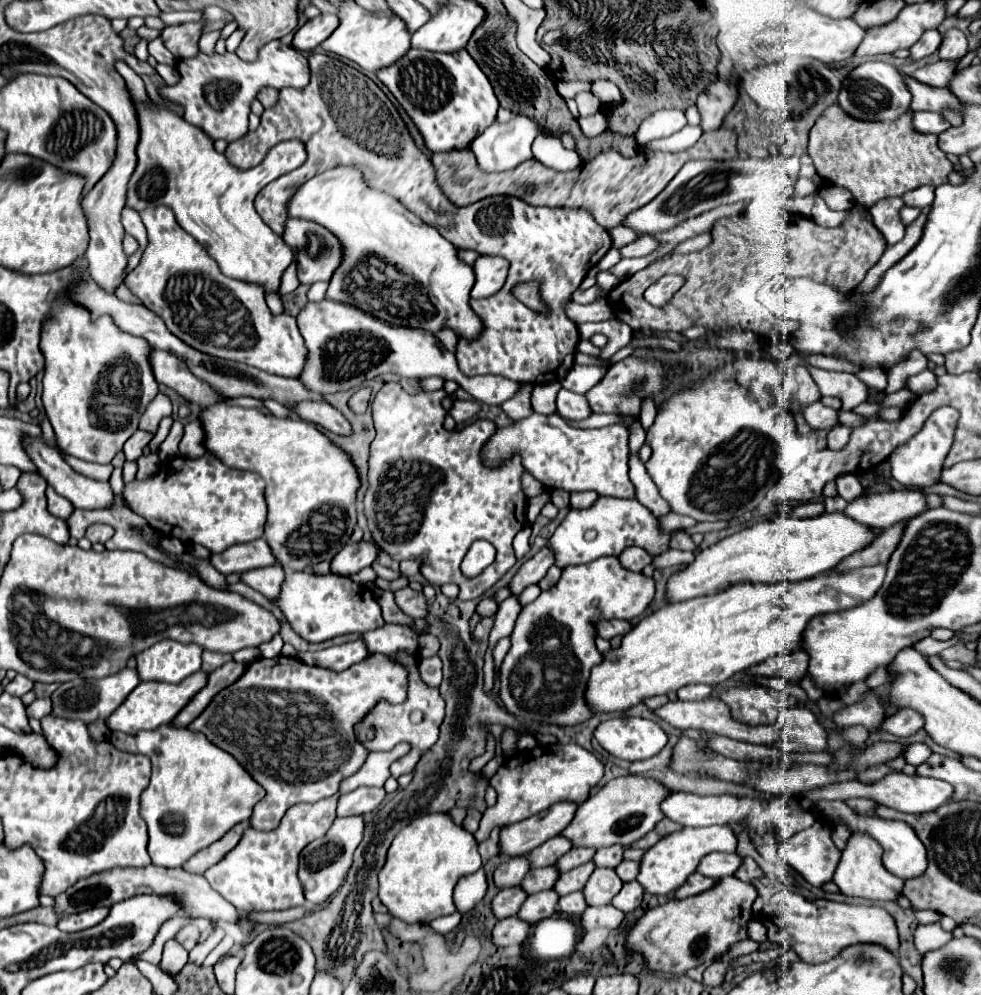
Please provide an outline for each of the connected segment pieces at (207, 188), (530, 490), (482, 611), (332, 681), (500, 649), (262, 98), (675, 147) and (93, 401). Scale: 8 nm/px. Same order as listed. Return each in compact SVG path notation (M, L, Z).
M133 100L139 120L139 144L137 144L137 168L127 184L127 208L133 208L137 212L149 208L149 206L169 206L175 212L177 222L217 260L221 272L229 278L243 280L243 282L255 282L265 288L267 294L279 294L281 288L281 276L293 262L293 250L283 242L279 234L275 234L257 214L253 200L257 192L269 184L271 180L299 168L305 160L305 148L303 142L291 140L291 142L279 142L273 146L267 154L267 158L249 170L239 170L233 164L227 162L223 154L219 154L213 148L213 140L207 138L207 134L183 120L177 112L169 110L167 106L159 106L153 100L137 102Z
M523 470L521 474L521 480L523 480L523 492L527 498L533 498L533 496L539 496L543 492L543 484L539 484L539 480L535 480L531 476L531 472Z
M483 598L481 602L479 602L479 606L477 606L477 614L479 616L493 616L495 612L497 612L497 604L495 604L495 600L493 598Z
M375 654L375 656L371 656L371 658L367 658L367 660L363 660L363 662L355 664L355 666L351 666L351 668L347 668L347 670L343 670L343 672L325 672L323 668L315 668L315 666L303 664L299 658L285 658L285 656L277 656L277 658L271 658L271 660L267 660L267 658L257 658L255 662L251 662L251 664L245 668L245 672L239 676L239 680L235 680L231 686L223 688L223 690L209 702L209 706L201 712L201 716L197 716L187 728L189 728L191 732L201 732L201 734L205 734L207 740L211 740L211 742L213 742L215 746L219 746L221 750L229 752L229 754L265 788L267 794L265 794L265 798L253 808L253 816L249 818L249 822L251 822L251 826L253 826L255 830L269 832L269 830L273 830L275 826L279 826L279 820L283 818L283 814L285 814L285 810L287 810L289 806L299 804L299 802L317 802L317 800L321 800L321 798L327 798L327 796L335 794L337 788L339 788L339 782L341 782L343 778L355 774L355 772L363 766L363 762L365 762L365 758L367 758L367 750L355 740L353 724L357 724L359 720L363 720L363 716L365 716L379 700L389 700L389 702L393 702L393 704L395 704L395 702L403 702L403 700L405 700L405 692L407 692L407 672L405 672L405 668L399 666L399 664L395 664L395 662L391 662L391 660L387 660L387 656L383 656L383 654Z
M501 638L501 640L499 640L497 644L495 644L495 648L493 648L493 664L495 664L495 676L499 674L499 668L501 668L501 662L503 662L503 656L507 654L509 646L511 646L509 638Z
M265 88L259 92L257 100L263 104L263 108L271 108L277 102L277 90L275 88Z
M685 126L679 132L675 132L673 136L667 138L659 138L659 140L651 140L647 144L643 144L649 150L661 150L661 152L681 152L691 148L699 136L701 136L701 128L699 126Z
M57 296L51 306L49 320L41 328L41 352L45 356L45 374L43 374L43 406L47 418L55 430L59 446L81 460L87 462L111 462L111 458L123 450L127 438L133 436L147 404L157 396L159 384L151 368L151 352L155 348L147 340L123 332L111 316L93 318L83 304L75 302L69 296Z

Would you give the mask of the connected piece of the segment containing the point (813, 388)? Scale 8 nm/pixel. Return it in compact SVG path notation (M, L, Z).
M798 366L795 370L795 378L799 382L799 392L797 392L797 400L801 404L801 410L813 402L817 402L821 398L821 392L817 388L817 384L811 378L811 374L804 366Z

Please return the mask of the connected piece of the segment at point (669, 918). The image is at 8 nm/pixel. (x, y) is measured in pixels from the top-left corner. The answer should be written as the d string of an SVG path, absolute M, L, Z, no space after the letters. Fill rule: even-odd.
M723 876L717 884L701 894L683 898L683 900L669 900L663 906L651 908L645 916L635 924L635 928L627 934L627 948L631 952L641 952L647 960L649 968L663 974L685 974L689 968L711 964L719 954L727 952L733 942L747 938L747 924L751 920L751 904L757 898L757 890L753 884L739 880L737 876Z

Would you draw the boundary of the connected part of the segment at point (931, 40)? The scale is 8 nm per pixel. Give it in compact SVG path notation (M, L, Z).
M927 30L917 40L917 44L909 48L909 52L911 52L911 58L913 60L921 60L921 58L927 58L933 52L937 52L939 46L941 46L941 34L939 34L939 30Z

